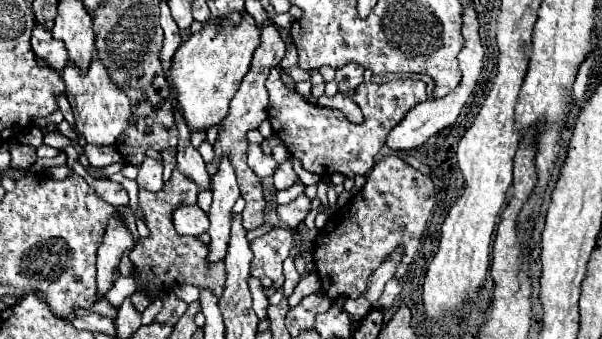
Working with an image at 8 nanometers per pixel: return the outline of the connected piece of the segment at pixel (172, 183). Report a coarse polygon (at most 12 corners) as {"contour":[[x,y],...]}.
{"contour":[[177,168],[163,190],[139,190],[149,228],[129,252],[145,296],[177,284],[223,292],[223,262],[179,236],[173,210],[199,188]]}

